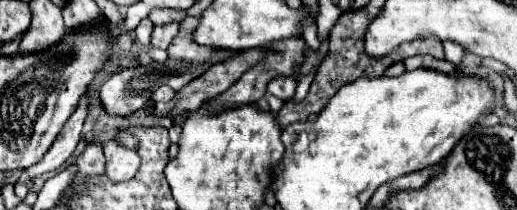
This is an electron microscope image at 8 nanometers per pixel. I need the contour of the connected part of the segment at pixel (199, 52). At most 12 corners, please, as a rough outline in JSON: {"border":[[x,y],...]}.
{"border":[[186,16],[170,44],[172,58],[206,62],[218,52],[192,40],[198,18]]}

